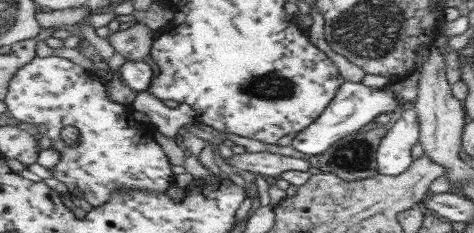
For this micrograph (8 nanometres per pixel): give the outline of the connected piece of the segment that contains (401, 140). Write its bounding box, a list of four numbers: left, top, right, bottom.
[377,106,421,176]

